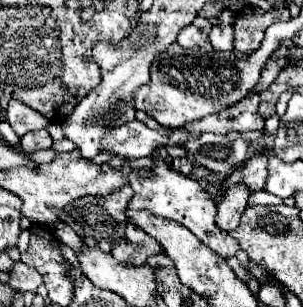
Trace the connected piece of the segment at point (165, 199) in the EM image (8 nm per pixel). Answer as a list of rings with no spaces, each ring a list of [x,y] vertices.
[[[158,149],[152,153],[152,169],[148,169],[148,175],[130,181],[130,187],[134,191],[128,209],[150,209],[150,213],[158,213],[162,217],[172,217],[174,221],[180,221],[184,227],[196,233],[196,237],[208,245],[212,251],[216,251],[222,257],[234,257],[238,251],[238,241],[234,241],[226,231],[218,229],[214,223],[216,217],[216,203],[212,197],[200,187],[200,183],[172,171],[166,161],[160,157]]]

